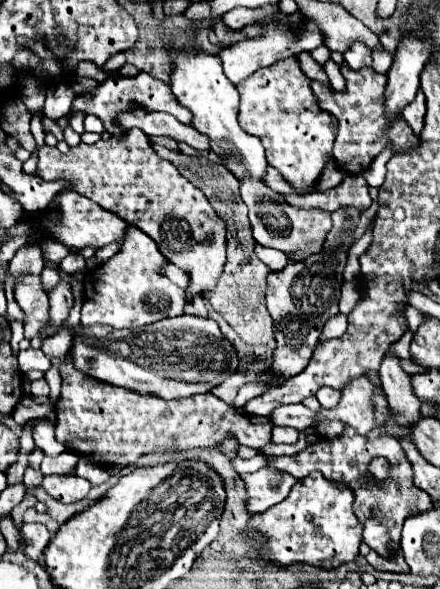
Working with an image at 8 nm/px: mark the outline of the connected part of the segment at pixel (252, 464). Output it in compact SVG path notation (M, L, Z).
M258 454L252 458L244 459L241 457L236 457L233 461L234 469L239 473L253 473L268 465L268 461L270 461L271 457Z

